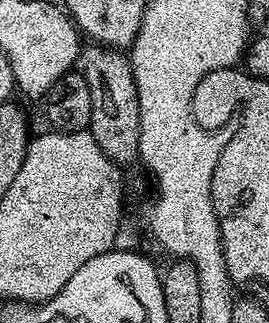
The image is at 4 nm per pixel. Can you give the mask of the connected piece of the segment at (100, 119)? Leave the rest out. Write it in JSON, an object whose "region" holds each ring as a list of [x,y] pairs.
{"region":[[[88,45],[80,52],[79,70],[90,85],[90,130],[94,141],[113,161],[137,158],[142,142],[140,127],[140,102],[136,82],[132,76],[132,64],[123,50],[99,45]]]}

